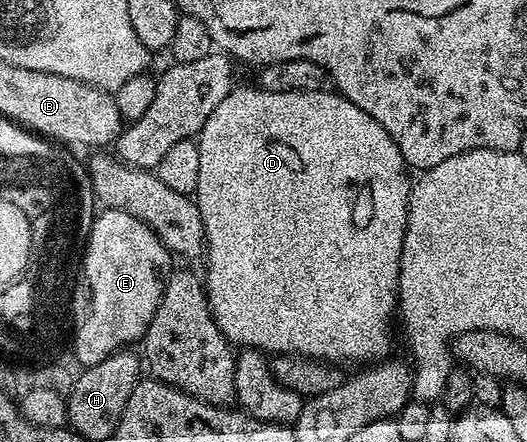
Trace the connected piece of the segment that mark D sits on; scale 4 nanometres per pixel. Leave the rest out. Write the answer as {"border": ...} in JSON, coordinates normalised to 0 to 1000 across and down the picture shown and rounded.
{"border":[[[452,197],[429,217],[425,233],[417,233],[410,251],[402,251],[372,317],[380,342],[380,414],[372,452],[387,538],[391,674],[408,731],[438,783],[488,790],[499,801],[512,799],[510,803],[567,799],[573,808],[598,808],[603,817],[628,821],[717,821],[738,810],[740,708],[744,717],[744,704],[755,697],[759,577],[767,559],[782,425],[782,400],[776,400],[780,394],[770,362],[759,351],[759,333],[751,333],[744,305],[736,305],[736,296],[729,296],[729,287],[721,287],[721,278],[713,278],[713,269],[706,269],[698,251],[683,251],[676,233],[639,206],[518,210],[488,197]]]}

